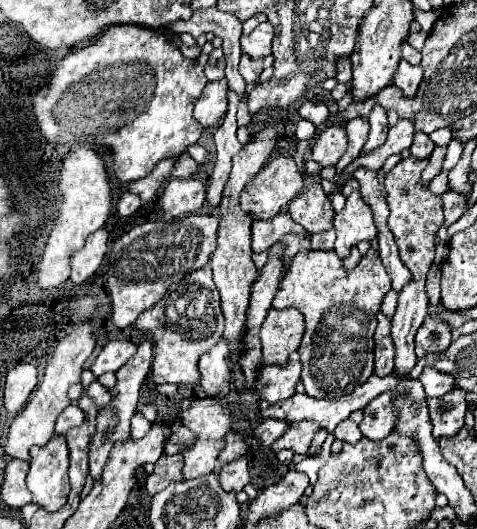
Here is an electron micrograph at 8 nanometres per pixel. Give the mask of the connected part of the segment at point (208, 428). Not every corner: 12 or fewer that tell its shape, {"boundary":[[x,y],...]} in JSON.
{"boundary":[[192,400],[182,422],[196,442],[182,450],[184,480],[214,472],[232,430],[232,408]]}

